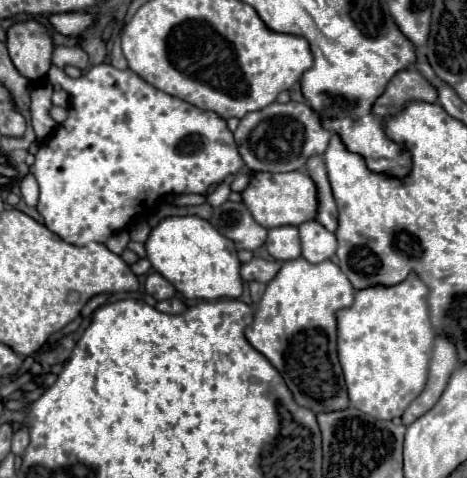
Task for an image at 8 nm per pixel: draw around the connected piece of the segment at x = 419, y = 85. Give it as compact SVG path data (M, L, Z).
M403 69L395 73L395 77L387 83L387 89L377 97L371 113L377 117L397 113L407 101L437 101L437 89L417 71L417 69Z

